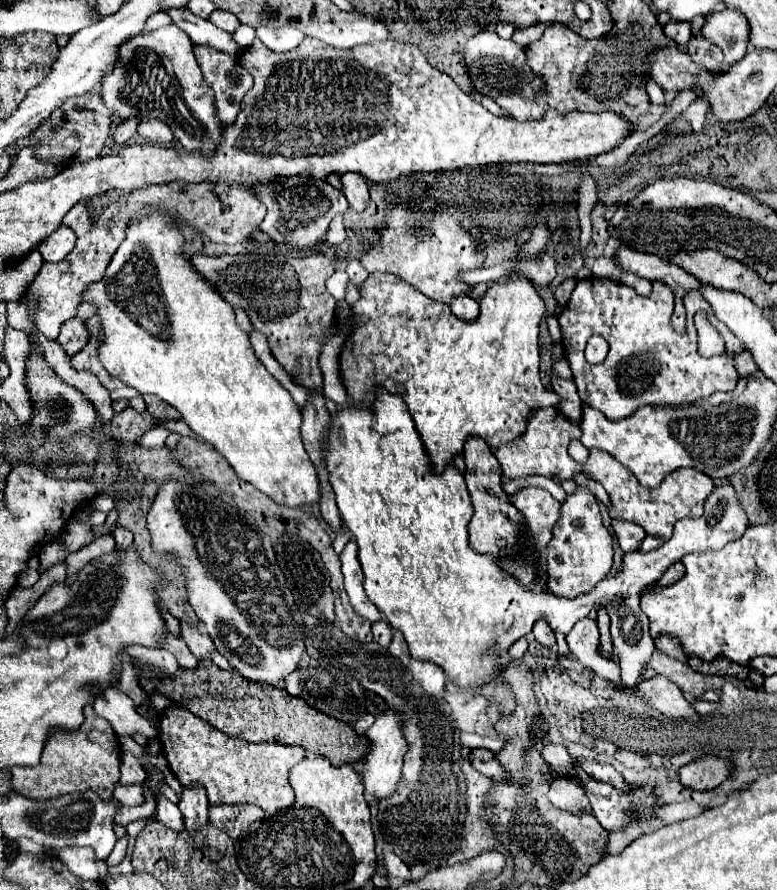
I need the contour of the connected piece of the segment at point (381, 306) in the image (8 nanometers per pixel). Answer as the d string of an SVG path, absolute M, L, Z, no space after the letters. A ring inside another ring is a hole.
M372 273L366 283L362 285L360 289L360 299L354 303L352 307L354 311L354 317L358 321L354 333L346 339L344 347L342 347L342 353L340 353L340 373L342 373L342 381L344 381L344 387L346 391L350 393L352 397L352 403L356 407L360 407L362 403L368 405L370 403L370 397L376 393L378 387L384 387L388 393L392 395L398 395L412 419L414 419L414 425L416 425L416 431L420 433L420 439L422 439L422 445L428 453L428 459L430 459L430 467L436 471L436 473L442 473L444 467L452 465L452 459L454 455L462 455L464 451L464 443L468 437L482 437L488 447L494 451L498 445L502 443L508 443L508 441L514 441L514 439L520 439L524 433L526 433L526 419L528 419L528 413L532 409L540 409L540 407L558 407L560 405L560 397L554 393L554 391L546 391L546 387L542 385L540 381L540 371L538 371L538 323L546 311L544 307L544 301L538 297L534 285L530 283L528 277L524 275L512 275L512 277L502 277L498 283L494 283L492 287L488 287L486 295L482 297L482 315L474 321L474 323L468 323L468 321L462 321L458 319L450 307L446 303L440 303L440 301L432 301L428 299L424 293L420 293L418 289L414 289L412 285L408 285L406 281L402 281L400 277L396 275L390 275L390 273Z

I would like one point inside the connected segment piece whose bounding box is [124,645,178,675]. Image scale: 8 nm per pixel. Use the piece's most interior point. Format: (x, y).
(162, 662)

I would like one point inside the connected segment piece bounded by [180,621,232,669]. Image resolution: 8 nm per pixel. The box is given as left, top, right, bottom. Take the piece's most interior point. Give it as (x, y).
(198, 642)

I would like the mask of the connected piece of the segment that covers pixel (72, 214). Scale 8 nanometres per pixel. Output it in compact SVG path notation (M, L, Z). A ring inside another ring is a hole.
M80 203L80 205L74 205L74 207L64 215L62 225L70 227L70 229L72 229L72 231L76 231L78 235L84 235L84 233L90 229L90 223L88 223L86 219L88 219L86 203Z

